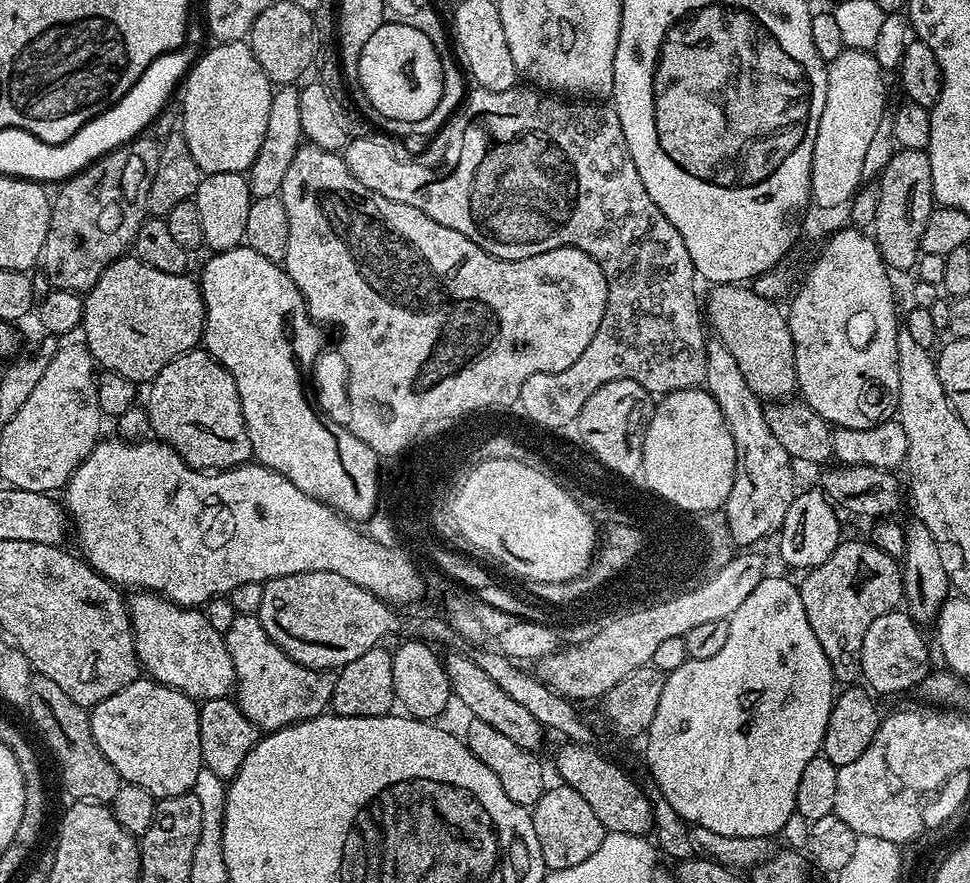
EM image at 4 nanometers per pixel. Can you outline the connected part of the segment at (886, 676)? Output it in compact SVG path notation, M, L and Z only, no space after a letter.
M897 610L882 614L870 622L866 638L862 638L860 674L863 683L873 693L904 692L907 688L923 685L930 671L928 644L924 641L921 625L907 611Z

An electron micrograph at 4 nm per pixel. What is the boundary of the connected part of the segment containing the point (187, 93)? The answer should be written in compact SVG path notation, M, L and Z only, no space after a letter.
M217 43L212 47L216 48L205 56L203 53L192 65L182 84L186 146L190 146L201 173L247 173L254 158L258 158L262 138L266 138L274 85L247 43Z

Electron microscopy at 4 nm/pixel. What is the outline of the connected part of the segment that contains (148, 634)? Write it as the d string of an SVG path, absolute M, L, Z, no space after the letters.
M136 590L131 593L130 599L127 601L128 616L132 620L132 633L134 634L134 642L136 643L136 653L140 659L140 667L151 679L157 684L165 684L168 688L176 688L182 694L186 694L189 698L197 702L213 700L214 698L225 698L235 689L236 675L234 674L234 662L230 658L230 650L226 650L226 642L221 632L214 630L214 626L210 626L210 622L204 617L203 611L199 607L184 608L180 604L175 604L172 600L168 600L165 596L158 596L155 592L146 592Z

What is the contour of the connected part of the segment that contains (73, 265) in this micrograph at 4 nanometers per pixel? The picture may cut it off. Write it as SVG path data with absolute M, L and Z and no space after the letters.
M137 138L129 140L128 143L109 152L107 156L102 157L94 164L89 164L83 172L63 181L59 185L60 193L54 196L52 200L52 217L50 218L50 230L46 234L46 242L42 253L42 270L49 276L49 282L52 288L61 288L62 290L70 290L71 292L87 293L89 288L94 286L94 282L98 282L98 278L102 278L102 270L106 270L106 266L110 266L114 261L119 260L135 245L138 230L144 224L148 216L148 191L150 190L150 182L154 178L154 170L158 170L158 158L160 157L160 144L155 139L144 140L145 138Z

